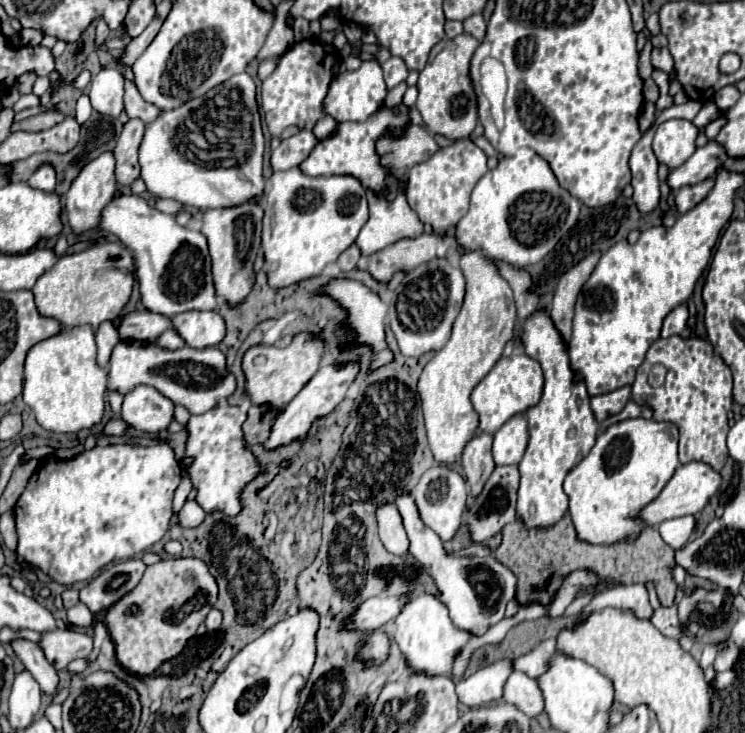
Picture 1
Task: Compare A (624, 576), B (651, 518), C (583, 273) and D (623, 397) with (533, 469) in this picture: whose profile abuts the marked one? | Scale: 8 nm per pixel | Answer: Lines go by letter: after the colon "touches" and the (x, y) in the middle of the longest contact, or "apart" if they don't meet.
A: touches (540, 528)
B: apart
C: touches (556, 329)
D: touches (592, 411)

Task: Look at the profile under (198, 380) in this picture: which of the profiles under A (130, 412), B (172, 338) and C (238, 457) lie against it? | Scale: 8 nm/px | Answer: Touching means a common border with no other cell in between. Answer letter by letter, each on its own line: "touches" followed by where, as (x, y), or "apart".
A: touches (154, 389)
B: touches (169, 349)
C: touches (206, 411)

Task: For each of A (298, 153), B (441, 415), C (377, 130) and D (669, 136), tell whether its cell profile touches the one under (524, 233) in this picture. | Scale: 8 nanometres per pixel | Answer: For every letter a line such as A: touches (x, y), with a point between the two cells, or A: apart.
A: apart
B: touches (483, 252)
C: apart
D: apart

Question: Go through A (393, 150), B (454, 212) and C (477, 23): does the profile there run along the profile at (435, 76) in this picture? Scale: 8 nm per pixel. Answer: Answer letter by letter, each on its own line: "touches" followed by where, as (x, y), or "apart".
A: touches (429, 131)
B: touches (461, 139)
C: touches (472, 36)

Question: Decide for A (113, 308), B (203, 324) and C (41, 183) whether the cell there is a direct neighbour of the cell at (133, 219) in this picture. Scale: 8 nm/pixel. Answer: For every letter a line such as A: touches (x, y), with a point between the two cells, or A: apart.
A: touches (127, 248)
B: touches (194, 310)
C: apart

